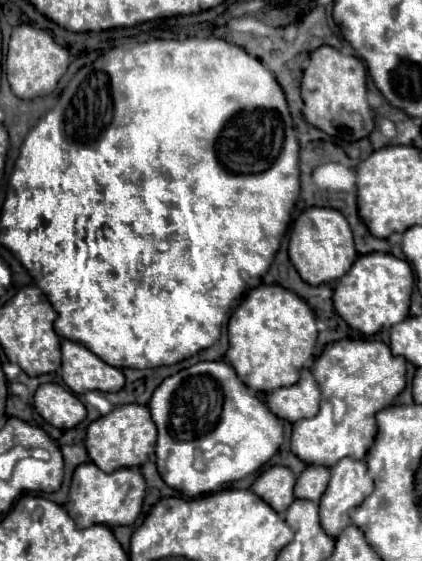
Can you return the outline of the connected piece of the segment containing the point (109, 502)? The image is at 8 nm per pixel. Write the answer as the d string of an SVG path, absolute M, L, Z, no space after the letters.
M86 462L74 470L66 510L78 528L88 528L94 524L104 524L108 528L128 526L136 522L142 510L144 494L146 494L146 482L140 468L120 468L112 474L106 474L96 464Z

